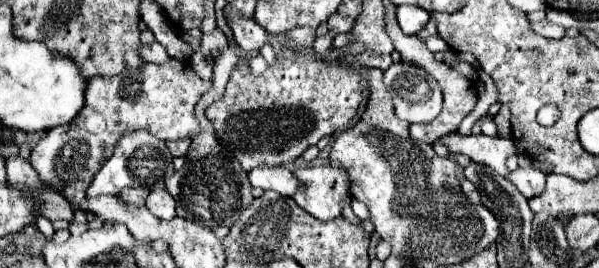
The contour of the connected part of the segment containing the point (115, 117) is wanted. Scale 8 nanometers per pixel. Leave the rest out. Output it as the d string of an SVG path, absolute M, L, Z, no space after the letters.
M177 59L163 65L143 63L135 71L117 77L95 75L87 83L83 111L71 123L49 129L33 147L29 161L45 185L61 191L69 199L83 199L93 175L113 155L121 135L135 129L147 129L161 141L179 141L193 139L201 133L195 105L209 89L211 81L203 81L189 61Z

